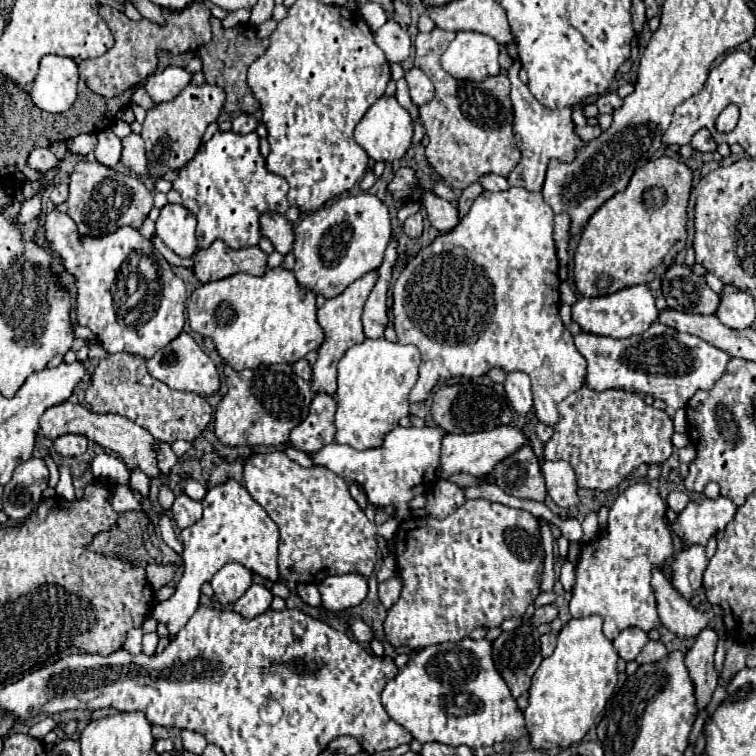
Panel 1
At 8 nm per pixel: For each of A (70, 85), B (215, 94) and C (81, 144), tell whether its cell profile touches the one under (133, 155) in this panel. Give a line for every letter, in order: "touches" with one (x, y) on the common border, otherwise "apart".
A: apart
B: touches (145, 154)
C: apart

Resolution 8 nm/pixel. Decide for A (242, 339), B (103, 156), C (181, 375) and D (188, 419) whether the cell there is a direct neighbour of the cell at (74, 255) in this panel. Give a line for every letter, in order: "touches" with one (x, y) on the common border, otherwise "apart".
A: touches (185, 306)
B: apart
C: touches (163, 346)
D: touches (129, 352)

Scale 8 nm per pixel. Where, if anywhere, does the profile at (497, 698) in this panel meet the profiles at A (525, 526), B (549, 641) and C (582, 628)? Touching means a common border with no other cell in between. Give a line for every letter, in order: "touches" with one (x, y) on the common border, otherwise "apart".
A: touches (444, 642)
B: apart
C: touches (524, 722)

